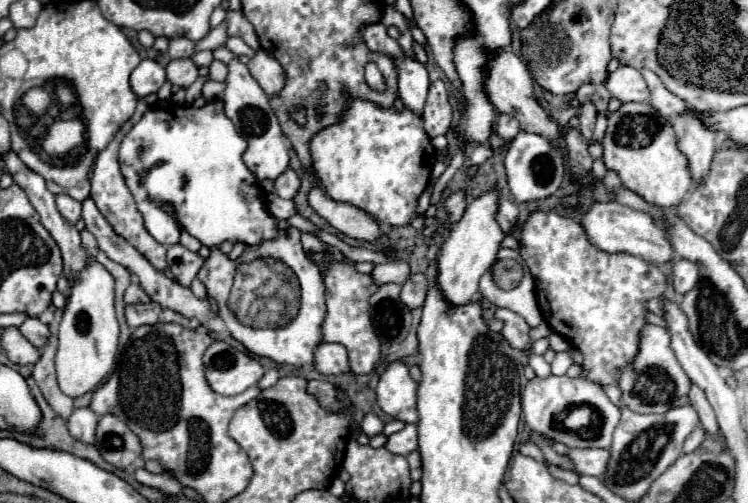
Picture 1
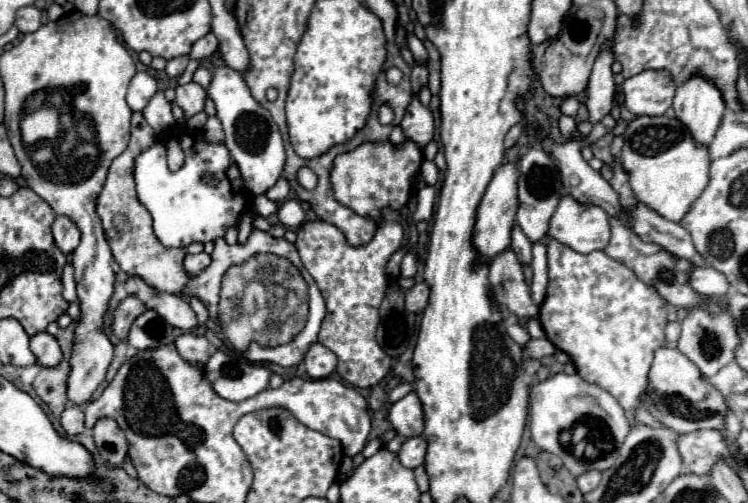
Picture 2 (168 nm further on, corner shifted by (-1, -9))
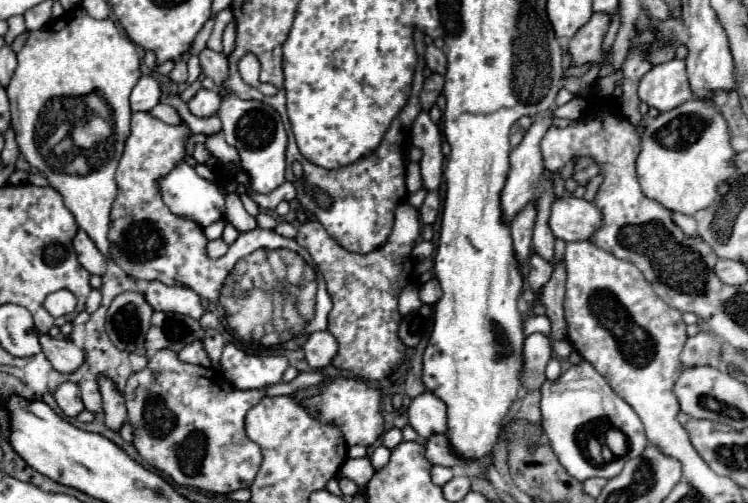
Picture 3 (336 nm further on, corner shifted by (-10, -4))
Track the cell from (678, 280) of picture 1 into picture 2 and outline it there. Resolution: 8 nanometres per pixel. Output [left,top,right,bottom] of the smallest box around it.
[689,267,729,297]

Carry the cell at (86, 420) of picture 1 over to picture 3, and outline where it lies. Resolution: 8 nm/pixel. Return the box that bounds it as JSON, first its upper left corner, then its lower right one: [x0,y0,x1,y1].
[52,382,84,416]

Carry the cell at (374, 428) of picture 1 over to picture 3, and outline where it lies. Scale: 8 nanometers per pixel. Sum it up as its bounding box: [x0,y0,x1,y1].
[370,446,390,470]

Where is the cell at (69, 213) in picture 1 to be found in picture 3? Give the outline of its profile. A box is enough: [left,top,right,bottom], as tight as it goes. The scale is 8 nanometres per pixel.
[74,230,108,276]

